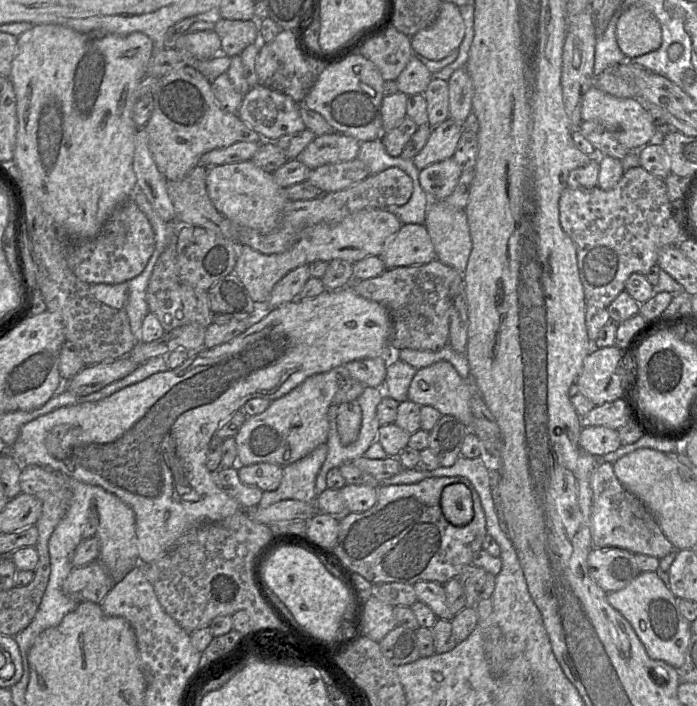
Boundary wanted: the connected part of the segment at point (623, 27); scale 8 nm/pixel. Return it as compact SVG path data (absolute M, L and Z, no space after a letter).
M630 6L617 22L616 40L628 58L642 56L661 46L661 25L647 9Z

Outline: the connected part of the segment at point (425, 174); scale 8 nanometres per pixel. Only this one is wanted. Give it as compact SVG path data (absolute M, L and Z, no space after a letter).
M451 157L421 169L418 180L431 200L444 200L453 192L462 171Z

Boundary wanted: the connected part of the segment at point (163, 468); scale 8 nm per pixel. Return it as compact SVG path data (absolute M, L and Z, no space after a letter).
M345 286L337 290L325 290L320 295L310 299L295 299L289 303L276 307L267 316L250 325L245 332L231 341L213 348L202 349L199 352L190 353L188 359L175 369L156 373L100 401L84 402L73 406L62 407L33 419L22 426L15 443L7 448L7 451L22 465L22 467L38 465L49 468L79 482L99 486L107 492L117 496L134 512L139 561L140 564L149 564L164 555L180 537L191 529L203 523L222 520L243 510L237 501L223 492L215 484L213 481L213 473L206 467L209 443L219 427L230 418L233 413L241 410L244 404L251 399L261 398L272 402L281 398L312 375L328 372L355 360L393 355L394 351L389 349L389 341L392 333L393 324L387 309L377 302L357 295L349 287Z

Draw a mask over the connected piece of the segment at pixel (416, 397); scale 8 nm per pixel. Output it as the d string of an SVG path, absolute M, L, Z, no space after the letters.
M438 361L416 371L409 385L408 400L419 406L432 406L442 415L454 416L469 428L472 423L470 399L473 394L474 384L471 380L463 379L451 363Z

